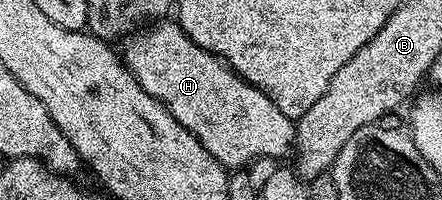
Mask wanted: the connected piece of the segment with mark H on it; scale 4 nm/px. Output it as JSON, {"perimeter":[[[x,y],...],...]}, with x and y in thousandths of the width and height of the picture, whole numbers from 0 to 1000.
{"perimeter":[[[400,100],[351,105],[328,145],[296,165],[283,190],[278,225],[285,230],[271,245],[271,280],[285,350],[308,395],[308,415],[317,415],[317,435],[335,455],[335,475],[362,505],[398,595],[398,615],[423,645],[493,810],[511,830],[514,850],[545,850],[581,785],[647,785],[654,765],[658,780],[667,740],[670,640],[661,590],[643,575],[643,555],[633,555],[633,535],[624,535],[624,515],[615,515],[615,495],[606,495],[597,455],[554,405],[502,290],[434,215],[434,195],[425,195],[425,175],[407,140]]]}

